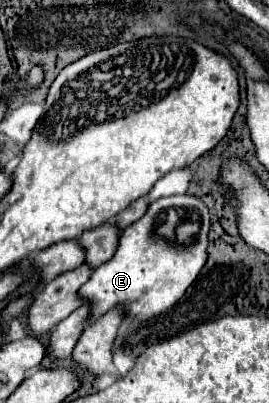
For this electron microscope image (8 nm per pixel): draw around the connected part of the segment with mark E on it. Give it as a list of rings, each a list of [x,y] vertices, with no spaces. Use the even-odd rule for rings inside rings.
[[[175,195],[153,201],[149,211],[123,231],[115,255],[99,265],[81,287],[79,293],[91,307],[89,323],[115,305],[123,305],[125,315],[133,319],[149,319],[173,307],[207,261],[209,227],[209,209],[195,195]]]

